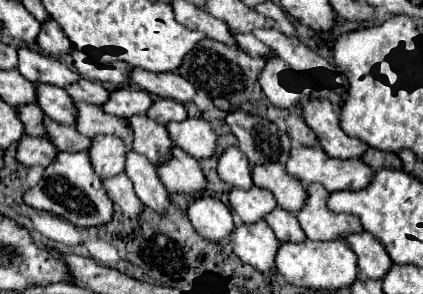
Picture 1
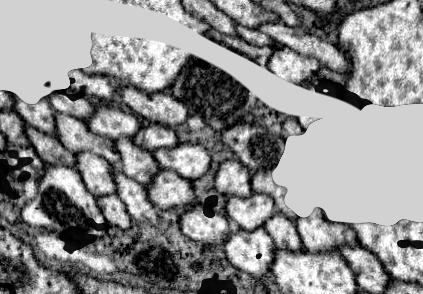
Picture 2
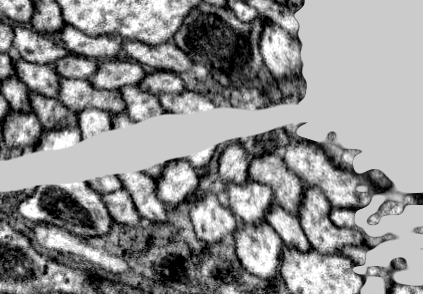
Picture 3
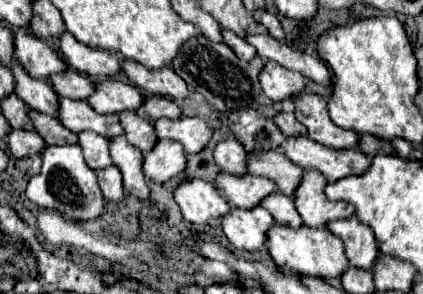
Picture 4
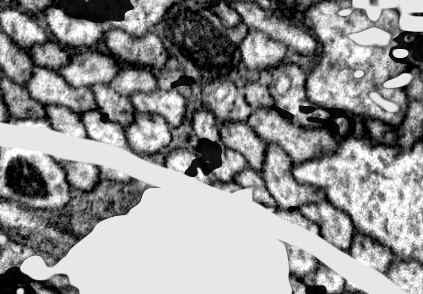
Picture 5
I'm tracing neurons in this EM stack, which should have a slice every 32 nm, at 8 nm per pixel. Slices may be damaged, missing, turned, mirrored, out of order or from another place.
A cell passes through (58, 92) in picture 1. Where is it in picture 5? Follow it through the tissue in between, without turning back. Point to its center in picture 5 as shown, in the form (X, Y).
(11, 59)

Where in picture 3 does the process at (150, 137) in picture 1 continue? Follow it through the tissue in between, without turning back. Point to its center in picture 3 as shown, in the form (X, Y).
(143, 106)

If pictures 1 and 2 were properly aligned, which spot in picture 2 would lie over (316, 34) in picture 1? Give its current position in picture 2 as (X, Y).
(323, 23)

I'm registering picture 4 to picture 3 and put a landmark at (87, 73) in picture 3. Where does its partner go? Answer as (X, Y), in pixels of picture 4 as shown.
(90, 95)

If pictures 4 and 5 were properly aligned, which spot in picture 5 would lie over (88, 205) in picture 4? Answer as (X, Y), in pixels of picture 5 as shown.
(53, 197)

